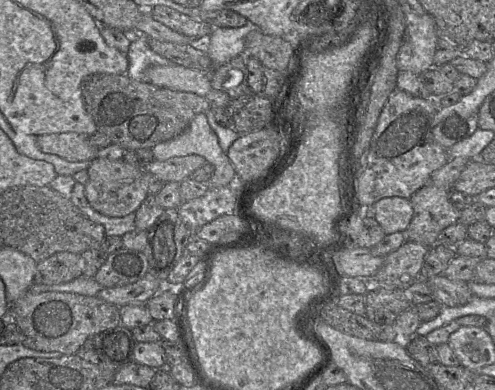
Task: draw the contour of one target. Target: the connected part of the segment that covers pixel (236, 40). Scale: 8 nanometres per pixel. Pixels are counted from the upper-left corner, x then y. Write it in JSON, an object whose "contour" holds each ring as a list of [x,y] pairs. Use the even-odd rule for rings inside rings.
{"contour":[[[249,21],[238,28],[213,28],[210,36],[199,47],[203,47],[216,69],[237,56],[245,56],[245,38],[254,30],[259,29]]]}

